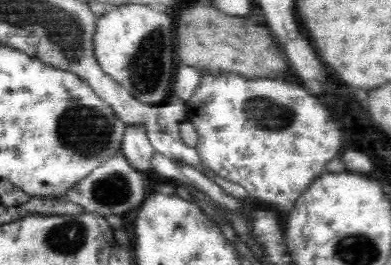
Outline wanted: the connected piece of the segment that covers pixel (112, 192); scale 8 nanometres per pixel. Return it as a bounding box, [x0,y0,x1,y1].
[65,151,145,217]

